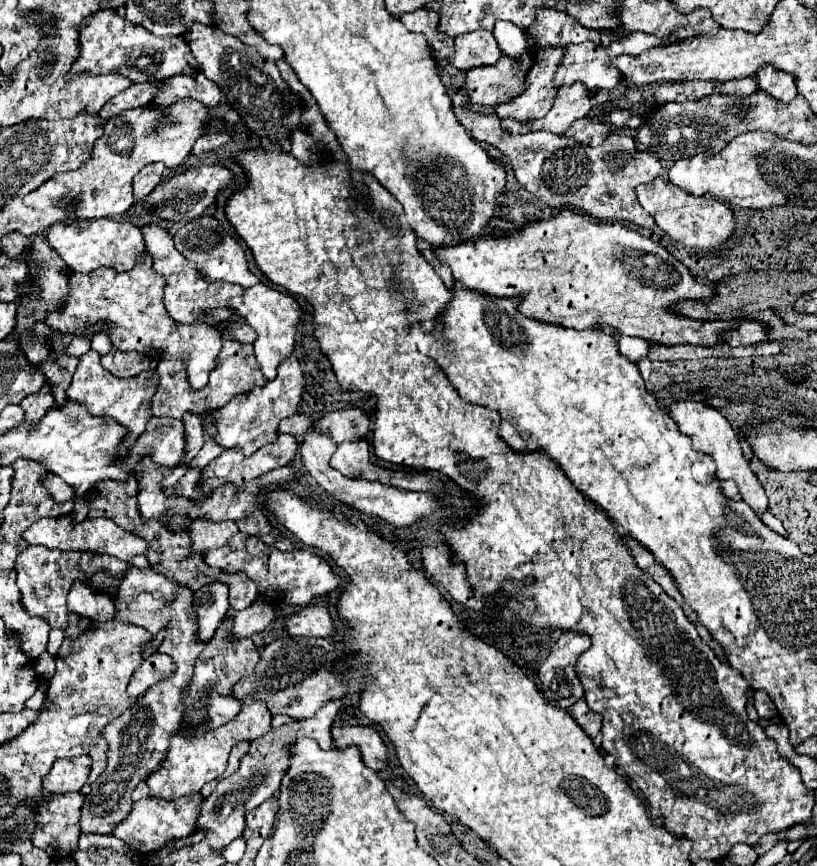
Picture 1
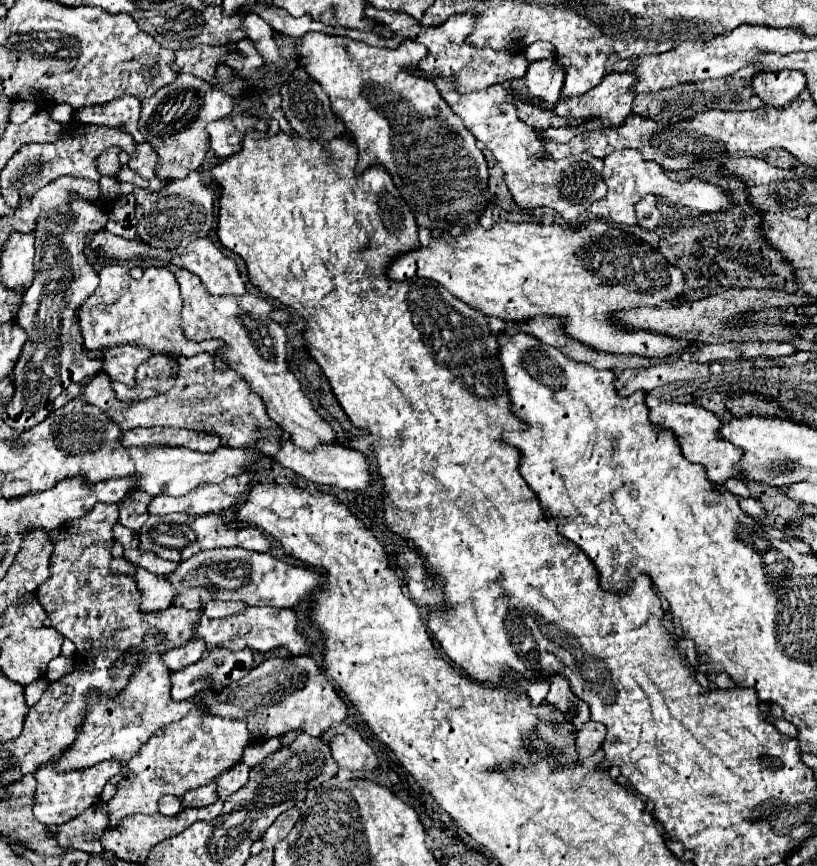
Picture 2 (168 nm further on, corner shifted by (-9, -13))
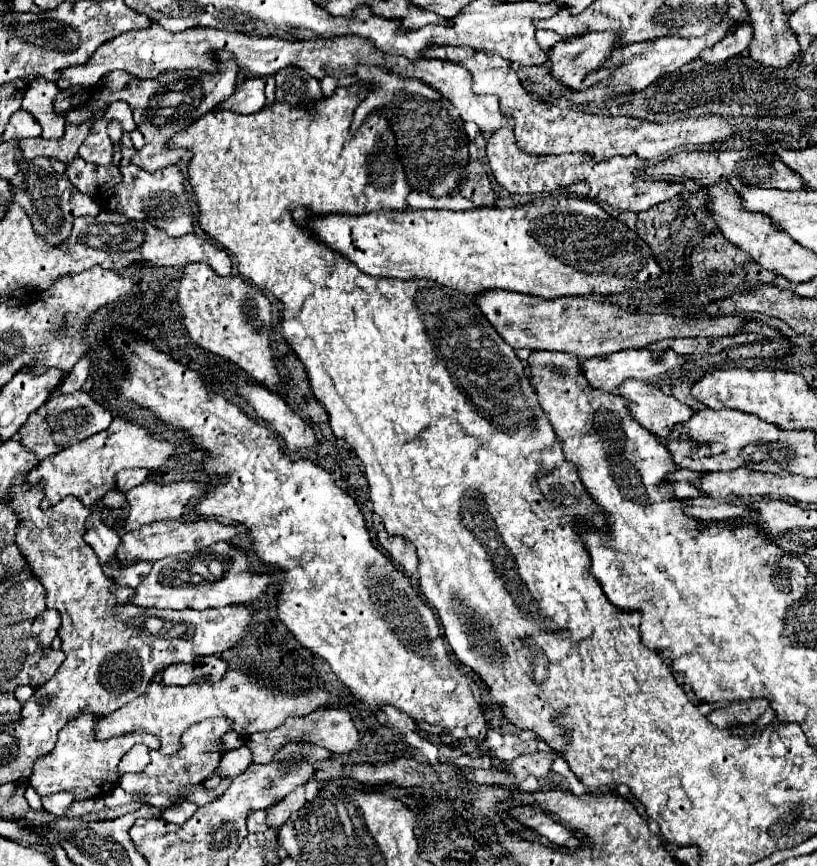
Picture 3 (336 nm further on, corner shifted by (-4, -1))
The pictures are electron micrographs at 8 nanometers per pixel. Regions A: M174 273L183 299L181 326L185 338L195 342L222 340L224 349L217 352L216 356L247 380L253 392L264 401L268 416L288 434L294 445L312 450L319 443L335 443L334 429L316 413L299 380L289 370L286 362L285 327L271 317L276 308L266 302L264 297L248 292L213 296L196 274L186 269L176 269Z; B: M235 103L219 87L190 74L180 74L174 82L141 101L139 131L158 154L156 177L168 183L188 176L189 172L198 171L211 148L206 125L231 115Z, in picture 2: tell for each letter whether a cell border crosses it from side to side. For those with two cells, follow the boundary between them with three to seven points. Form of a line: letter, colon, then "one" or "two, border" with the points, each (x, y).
A: one
B: one

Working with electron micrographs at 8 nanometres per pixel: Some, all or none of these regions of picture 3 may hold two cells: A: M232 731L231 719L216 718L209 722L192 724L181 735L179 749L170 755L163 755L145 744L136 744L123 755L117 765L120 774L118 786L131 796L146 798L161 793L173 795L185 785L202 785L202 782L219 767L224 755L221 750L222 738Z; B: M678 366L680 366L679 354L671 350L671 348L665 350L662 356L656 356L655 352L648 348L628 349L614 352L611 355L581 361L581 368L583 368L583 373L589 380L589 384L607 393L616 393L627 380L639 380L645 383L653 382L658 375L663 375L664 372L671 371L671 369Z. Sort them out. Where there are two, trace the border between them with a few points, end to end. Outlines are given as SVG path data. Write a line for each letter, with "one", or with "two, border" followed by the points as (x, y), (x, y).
A: two, border (150, 748), (148, 751), (149, 760), (141, 771), (120, 774)
B: one

